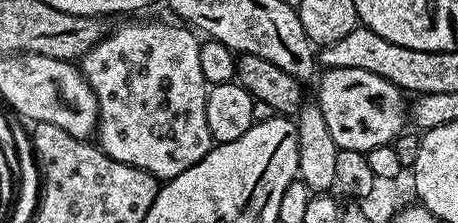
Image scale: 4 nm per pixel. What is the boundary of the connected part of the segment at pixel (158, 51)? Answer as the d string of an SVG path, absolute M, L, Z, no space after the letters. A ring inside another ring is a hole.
M137 20L134 24L121 24L79 61L81 75L97 99L96 135L101 136L101 151L119 162L147 170L161 182L173 180L183 170L195 166L215 144L207 126L207 85L203 66L199 66L201 40L196 31L172 23Z

